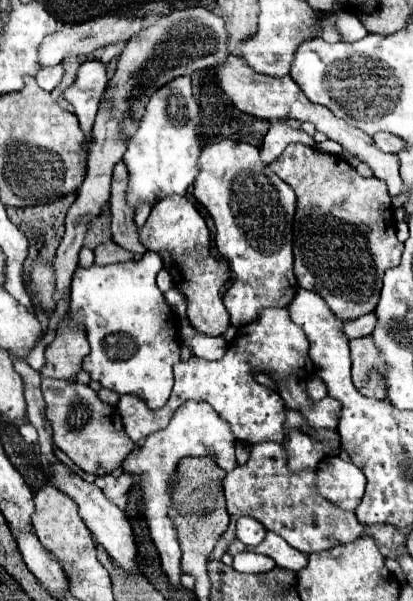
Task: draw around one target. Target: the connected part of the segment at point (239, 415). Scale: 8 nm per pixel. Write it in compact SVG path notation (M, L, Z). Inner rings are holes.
M266 308L258 314L254 322L238 330L224 358L216 362L208 362L208 360L192 356L188 362L178 362L174 366L176 382L174 382L170 400L166 402L164 408L150 410L140 398L122 396L116 408L118 408L118 414L122 408L120 418L124 422L124 430L134 442L138 442L146 438L148 434L162 430L184 402L204 400L218 412L218 416L224 422L228 422L236 440L248 442L250 446L266 442L266 440L282 442L284 450L288 452L290 470L294 472L300 472L302 468L316 470L320 460L330 454L330 446L322 442L314 442L314 438L310 438L308 434L300 430L286 428L284 426L284 420L286 420L284 400L280 398L278 392L266 386L260 386L254 380L254 372L262 372L276 378L290 378L290 376L310 378L314 374L314 366L308 356L308 348L310 348L310 342L306 334L300 330L300 326L296 326L290 320L290 314L286 308Z

